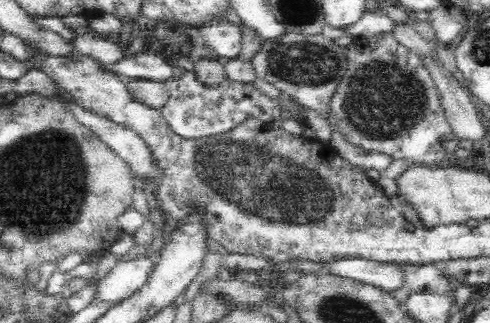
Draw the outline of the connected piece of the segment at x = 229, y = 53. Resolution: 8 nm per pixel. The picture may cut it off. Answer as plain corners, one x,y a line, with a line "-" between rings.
221,21
213,23
211,27
199,29
199,33
213,46
215,57
225,61
235,59
240,54
243,34
237,24

